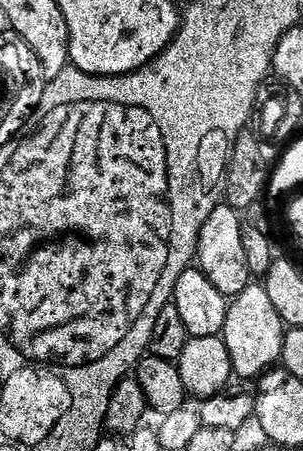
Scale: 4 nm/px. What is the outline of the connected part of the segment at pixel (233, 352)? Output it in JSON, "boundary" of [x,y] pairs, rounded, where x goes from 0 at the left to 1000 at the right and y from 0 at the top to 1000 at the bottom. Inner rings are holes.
{"boundary":[[[828,625],[752,672],[743,723],[729,738],[756,776],[772,831],[851,838],[884,823],[927,792],[937,738],[937,714],[898,676],[871,632]]]}

